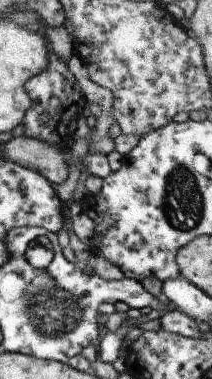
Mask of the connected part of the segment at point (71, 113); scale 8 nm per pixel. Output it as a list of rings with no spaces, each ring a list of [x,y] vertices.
[[[49,45],[48,66],[24,84],[24,92],[28,94],[32,104],[28,106],[28,110],[21,120],[21,124],[24,126],[23,136],[36,138],[50,146],[58,146],[66,158],[70,154],[70,145],[74,141],[68,132],[68,124],[81,114],[81,109],[84,107],[83,94],[67,66],[68,62],[61,60],[51,52]]]

